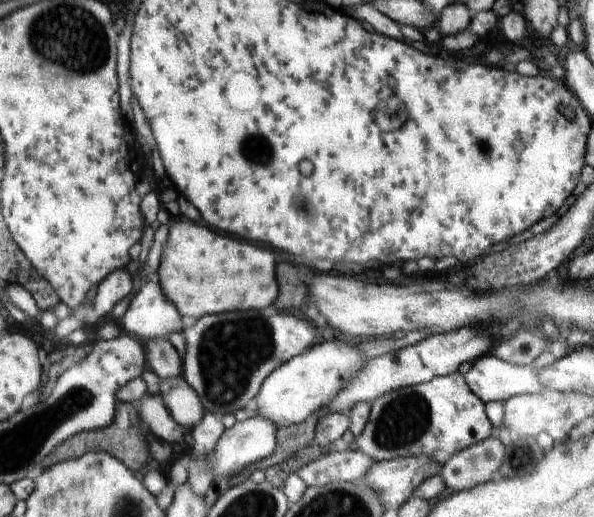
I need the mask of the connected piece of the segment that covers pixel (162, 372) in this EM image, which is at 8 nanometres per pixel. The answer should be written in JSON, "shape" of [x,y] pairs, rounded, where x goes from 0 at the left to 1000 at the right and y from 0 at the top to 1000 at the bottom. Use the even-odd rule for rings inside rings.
{"shape":[[[281,654],[242,658],[242,669],[249,714],[268,733],[281,735],[306,725],[306,696]]]}

